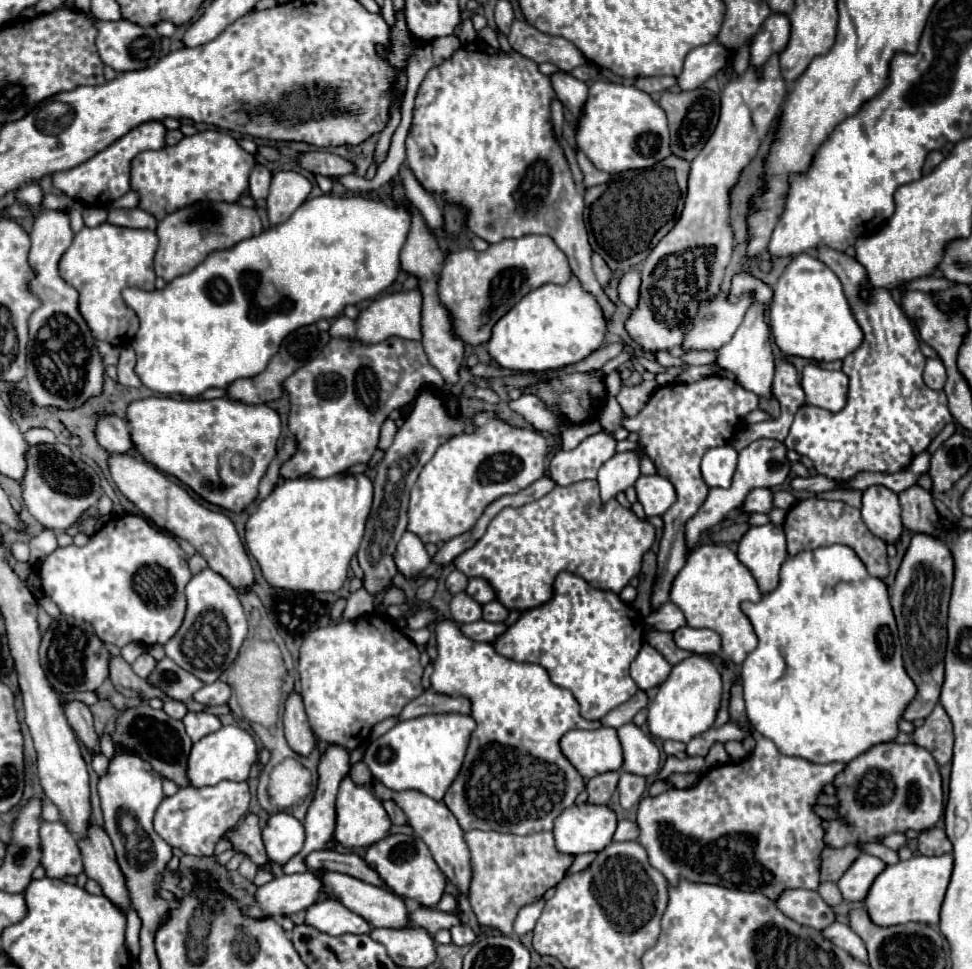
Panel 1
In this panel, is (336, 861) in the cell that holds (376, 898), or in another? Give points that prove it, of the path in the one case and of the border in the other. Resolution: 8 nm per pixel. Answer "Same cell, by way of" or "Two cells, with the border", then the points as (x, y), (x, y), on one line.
Two cells, with the border (315, 872), (319, 869), (338, 871), (339, 873), (345, 873), (345, 875), (351, 875), (355, 879), (365, 881), (365, 883), (390, 890)

